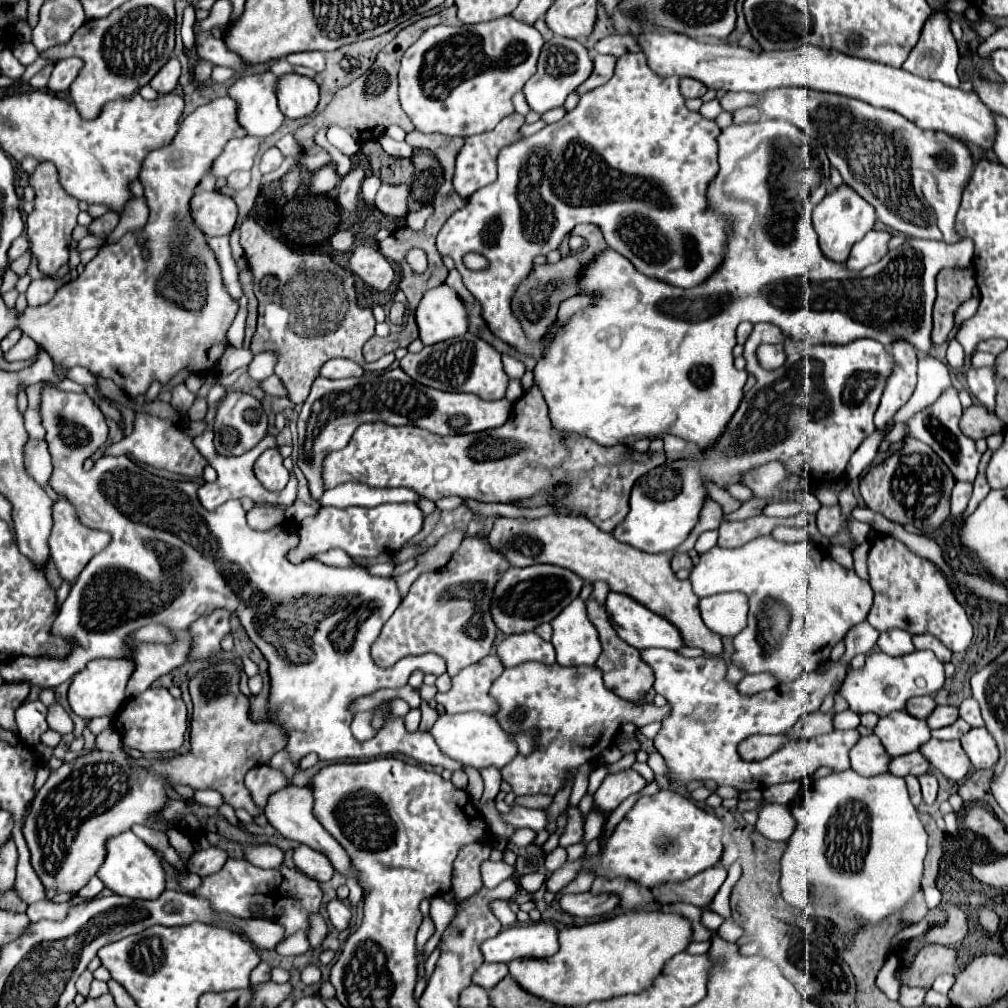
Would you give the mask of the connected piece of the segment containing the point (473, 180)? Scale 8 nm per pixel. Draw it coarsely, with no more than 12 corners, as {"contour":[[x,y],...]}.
{"contour":[[524,117],[466,137],[454,191],[464,199],[496,181],[498,151],[518,139]]}

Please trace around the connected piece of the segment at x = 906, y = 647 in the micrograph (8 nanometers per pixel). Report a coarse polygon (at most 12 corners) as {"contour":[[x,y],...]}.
{"contour":[[898,629],[880,633],[878,647],[888,655],[916,651],[912,635]]}

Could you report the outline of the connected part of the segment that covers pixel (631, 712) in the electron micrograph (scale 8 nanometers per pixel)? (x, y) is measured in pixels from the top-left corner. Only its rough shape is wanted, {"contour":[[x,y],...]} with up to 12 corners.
{"contour":[[522,663],[490,695],[510,735],[540,729],[502,769],[516,795],[554,795],[614,743],[630,705],[594,665]]}

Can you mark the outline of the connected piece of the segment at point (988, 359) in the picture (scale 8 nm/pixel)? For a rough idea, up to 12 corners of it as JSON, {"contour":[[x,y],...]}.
{"contour":[[972,353],[968,367],[992,367],[996,357],[990,353]]}

